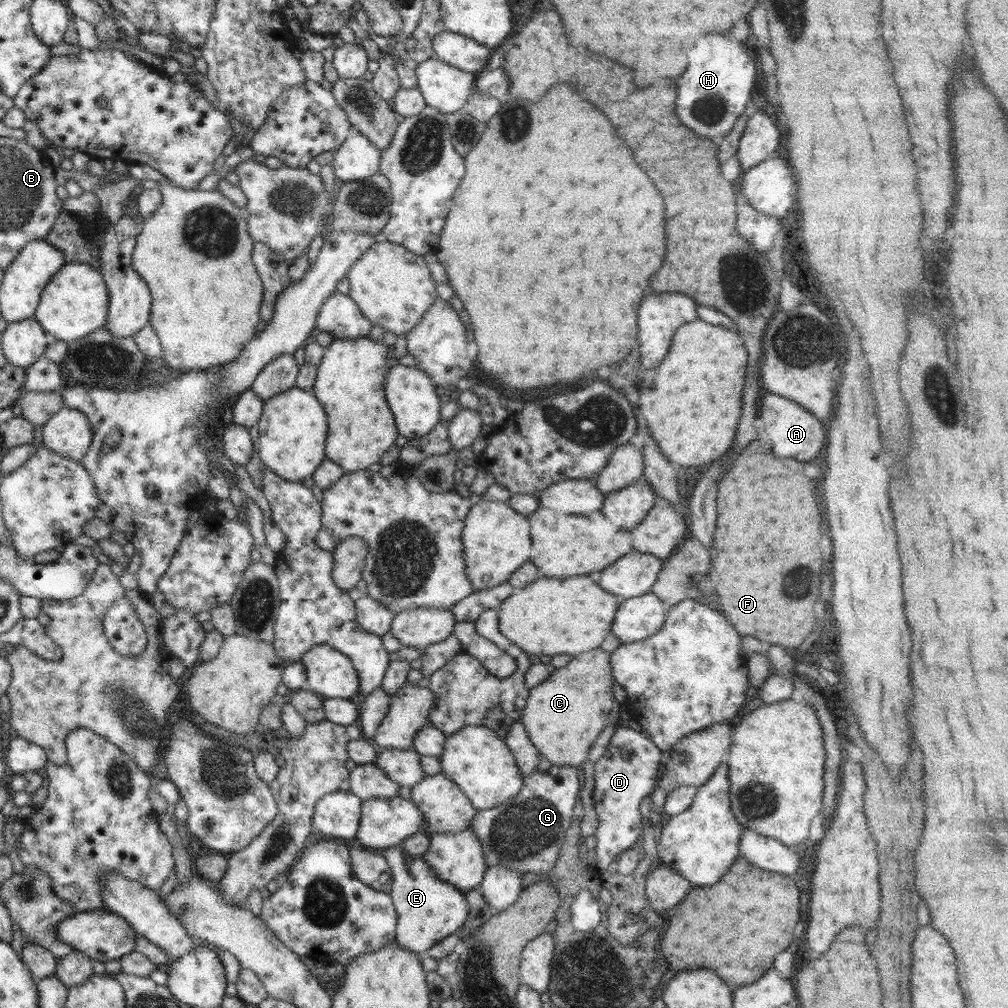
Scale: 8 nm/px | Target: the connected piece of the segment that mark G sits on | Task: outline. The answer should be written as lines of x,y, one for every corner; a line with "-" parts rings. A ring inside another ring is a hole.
552,765
550,769
546,771
536,770
532,774
528,776
523,775
523,785
522,790
512,798
509,798
508,801
503,803
502,805
498,805
493,809
479,810
472,819
470,829
474,831
474,834
479,838
483,848
484,860
487,868
492,866
505,866
510,870
517,870
518,872
522,872
522,874
531,872
532,874
538,874
542,877
549,875
550,871
555,867
555,862
557,861
559,851
561,850
561,844
565,841
564,836
566,836
566,830
570,826
570,822
572,822
572,809
578,803
578,794
580,793
580,779
578,777
578,773
576,767
572,766
556,766

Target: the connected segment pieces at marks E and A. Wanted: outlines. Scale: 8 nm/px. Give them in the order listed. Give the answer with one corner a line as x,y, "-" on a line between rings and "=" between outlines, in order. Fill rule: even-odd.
399,845
384,848
383,857
393,874
389,893
397,912
396,945
410,953
421,954
461,929
468,918
468,903
463,890
440,880
421,855
406,854
=
768,392
762,395
759,403
760,424
764,424
766,438
772,442
774,454
780,458
796,458
796,460
812,460
825,449
827,425
818,420
809,410
797,402
784,398
779,394

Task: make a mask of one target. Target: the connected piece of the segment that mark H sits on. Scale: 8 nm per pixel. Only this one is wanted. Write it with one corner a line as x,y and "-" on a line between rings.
730,32
724,34
706,34
698,38
696,46
688,50
688,66
680,78
674,82
678,84
677,97
675,98
676,114
681,124
691,128
702,138
715,141
726,136
736,124
738,117
746,110
746,104
751,100
752,88
758,74
758,61
753,54
749,54
744,43
734,40

